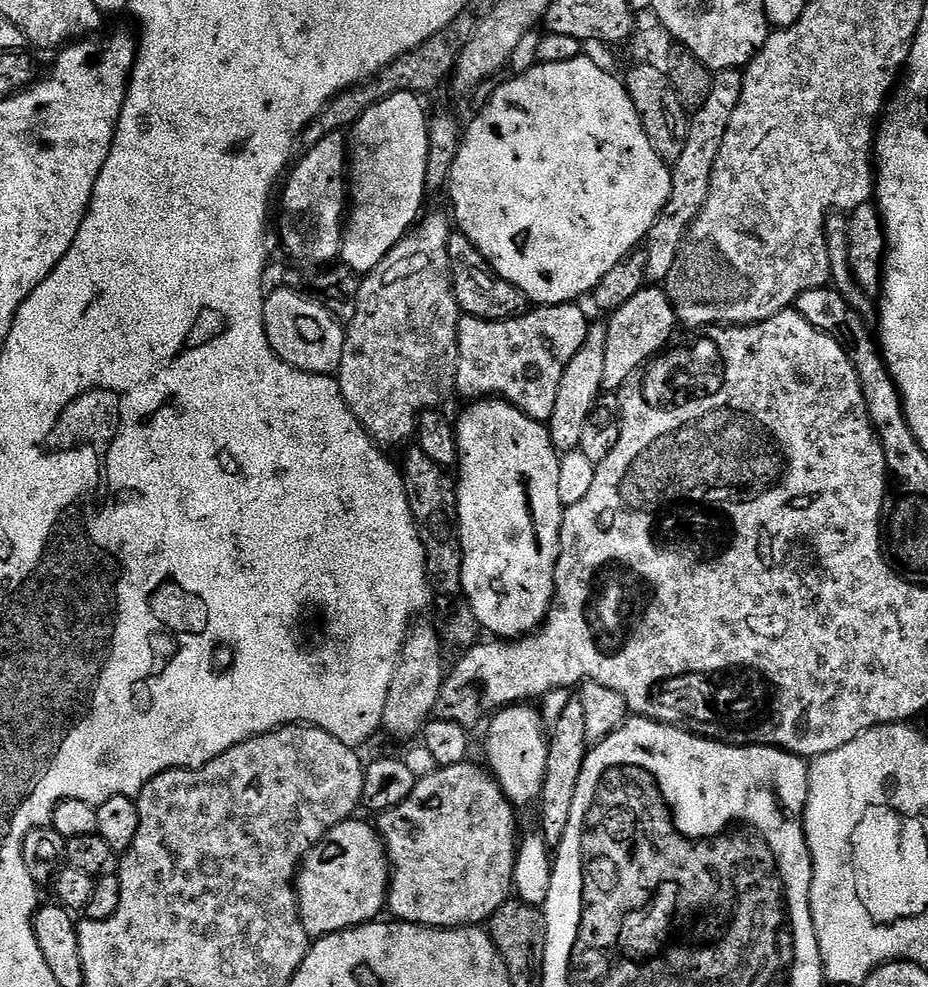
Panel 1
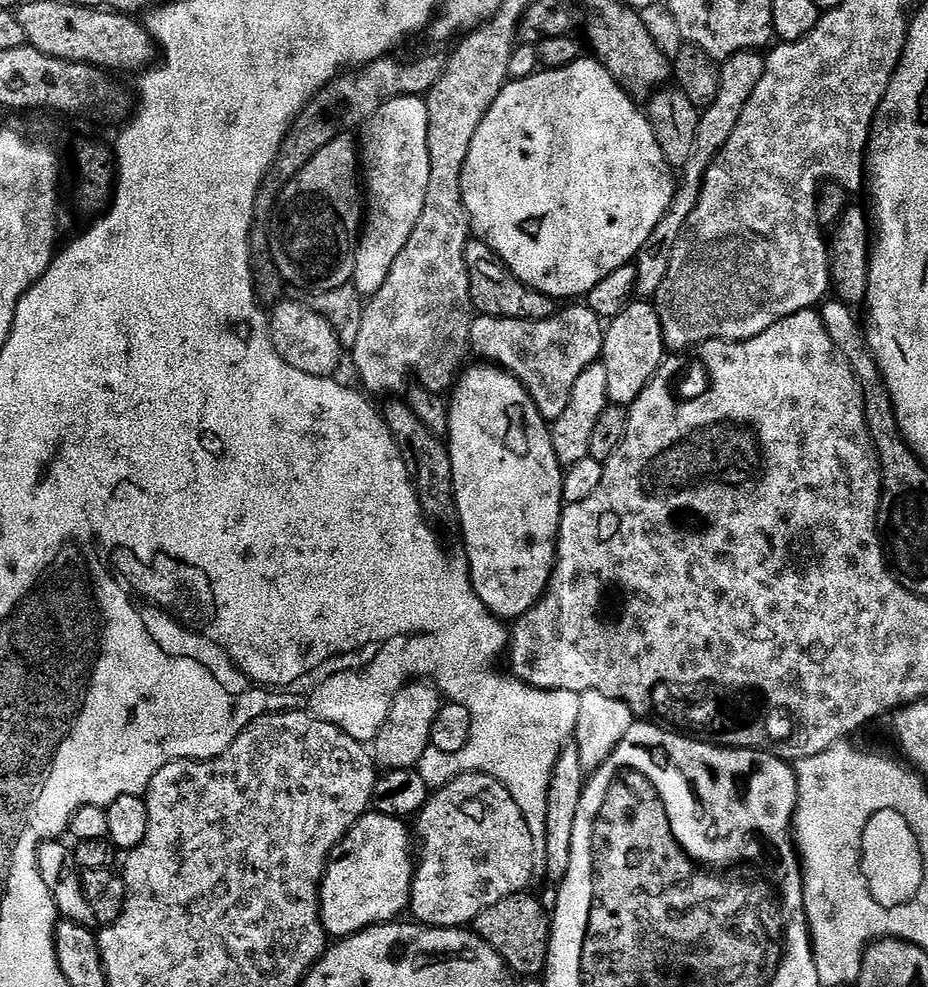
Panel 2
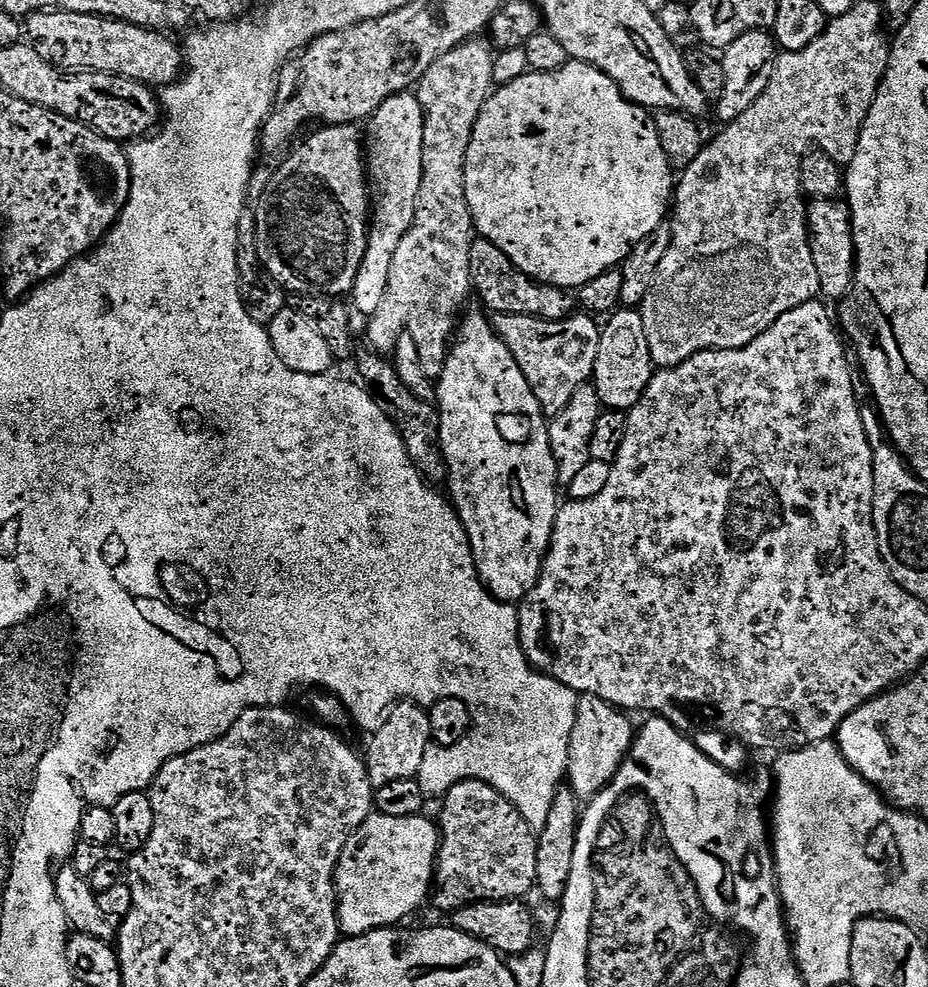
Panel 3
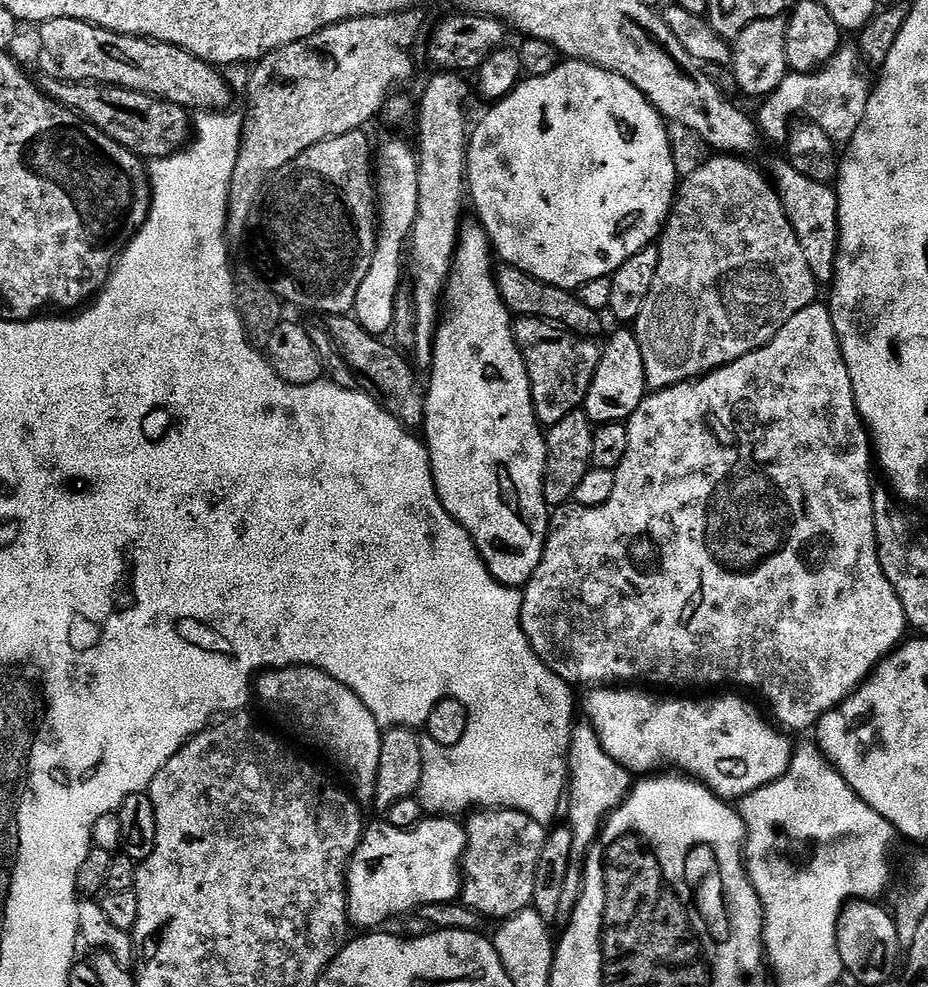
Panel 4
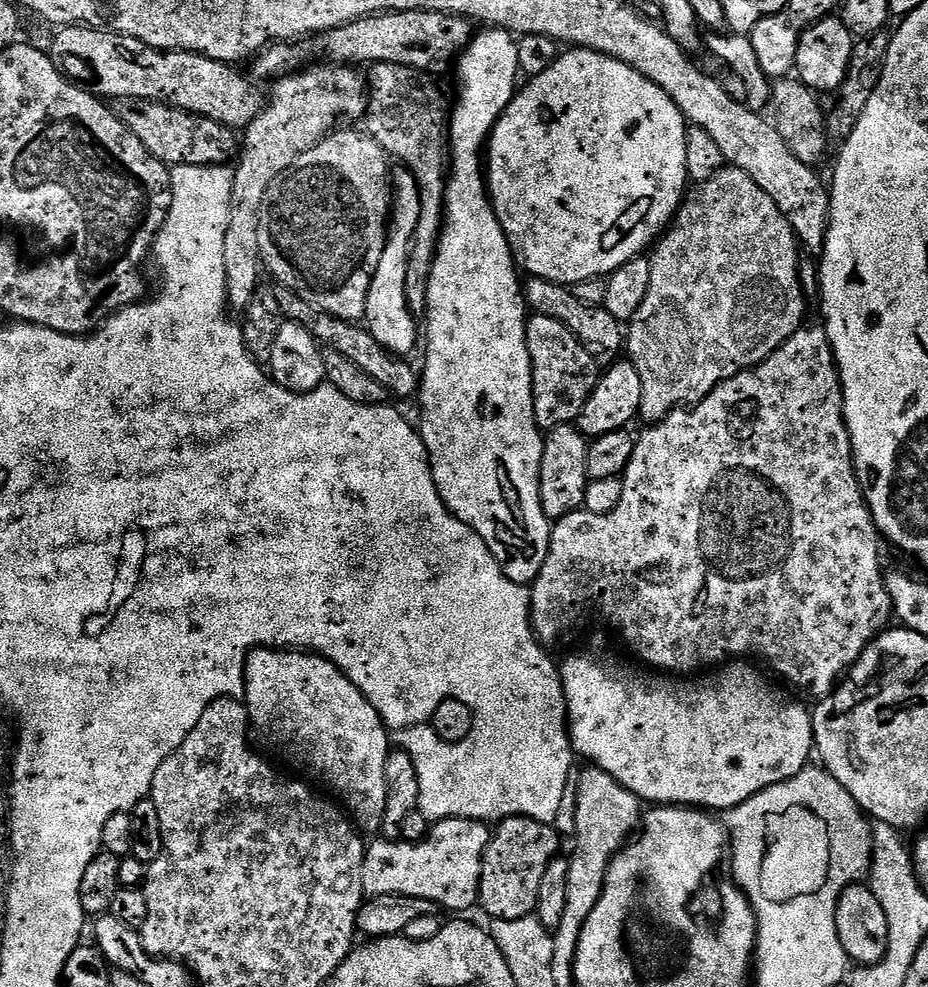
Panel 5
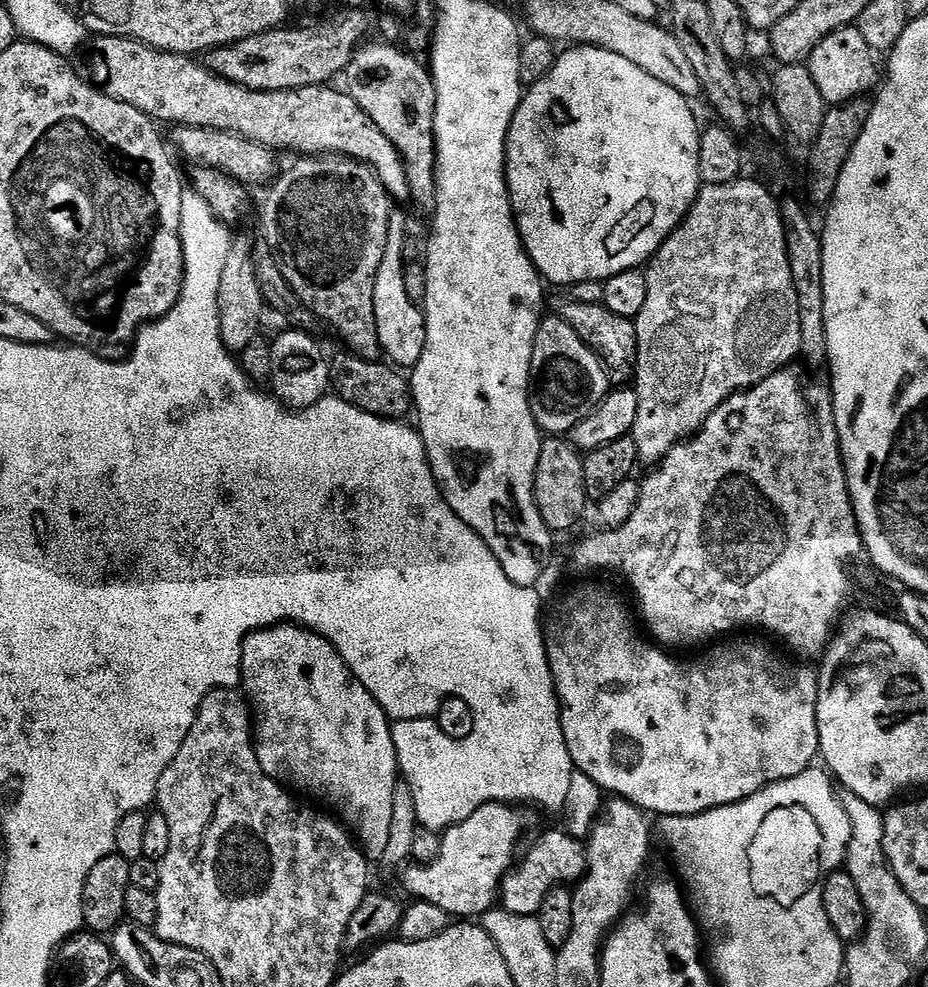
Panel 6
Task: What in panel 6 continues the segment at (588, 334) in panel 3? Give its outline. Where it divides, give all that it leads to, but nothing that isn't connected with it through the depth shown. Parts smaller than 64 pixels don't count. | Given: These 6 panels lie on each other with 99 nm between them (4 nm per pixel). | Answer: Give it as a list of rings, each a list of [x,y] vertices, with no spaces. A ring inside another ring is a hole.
[[[556,314],[541,319],[532,355],[532,413],[544,434],[568,434],[610,391],[599,357]],[[551,316],[551,317],[550,317]],[[549,319],[549,320],[548,320]]]

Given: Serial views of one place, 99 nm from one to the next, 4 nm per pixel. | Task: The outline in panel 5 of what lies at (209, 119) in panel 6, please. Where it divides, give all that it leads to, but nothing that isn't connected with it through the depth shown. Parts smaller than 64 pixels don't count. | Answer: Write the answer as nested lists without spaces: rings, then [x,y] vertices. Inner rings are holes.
[[[64,26],[57,32],[60,33],[53,38],[52,48],[50,47],[50,55],[56,63],[56,69],[63,72],[69,80],[87,86],[101,98],[107,98],[112,102],[147,100],[167,104],[184,112],[205,116],[233,130],[243,129],[260,113],[262,96],[252,89],[253,81],[243,80],[235,72],[237,69],[233,65],[224,64],[221,60],[211,60],[198,55],[197,52],[165,52],[150,47],[138,38],[119,36],[116,32],[105,32],[99,28]]]

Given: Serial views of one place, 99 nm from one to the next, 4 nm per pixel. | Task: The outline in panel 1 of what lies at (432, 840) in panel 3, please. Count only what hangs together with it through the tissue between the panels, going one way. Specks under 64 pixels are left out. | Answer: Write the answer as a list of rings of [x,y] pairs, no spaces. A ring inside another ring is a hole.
[[[359,818],[344,820],[338,826],[331,828],[300,862],[295,885],[296,905],[300,908],[302,926],[309,937],[319,938],[375,921],[379,917],[376,915],[380,911],[382,913],[385,911],[389,883],[388,850],[384,841],[380,839],[379,831]]]

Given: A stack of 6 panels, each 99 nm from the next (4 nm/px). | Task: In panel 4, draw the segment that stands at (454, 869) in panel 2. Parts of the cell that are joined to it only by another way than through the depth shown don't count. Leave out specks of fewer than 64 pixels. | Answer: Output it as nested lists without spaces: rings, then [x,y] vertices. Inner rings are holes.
[[[488,810],[476,814],[472,820],[472,828],[468,832],[468,845],[462,861],[462,904],[465,909],[473,908],[484,916],[500,916],[507,918],[517,916],[532,904],[534,898],[534,878],[538,858],[542,854],[542,846],[546,835],[545,825],[529,818],[521,812],[505,810]]]

